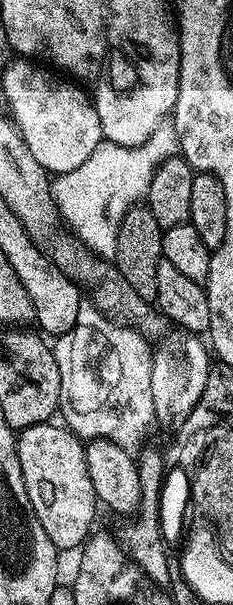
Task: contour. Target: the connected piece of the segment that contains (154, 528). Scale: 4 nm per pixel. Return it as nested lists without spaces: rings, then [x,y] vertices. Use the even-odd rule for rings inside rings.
[[[142,448],[140,452],[136,454],[135,460],[137,463],[137,470],[139,471],[139,483],[141,484],[141,495],[139,498],[139,504],[136,506],[135,514],[137,518],[134,521],[129,521],[121,529],[121,537],[119,536],[119,545],[121,549],[131,558],[137,566],[142,569],[146,575],[148,575],[150,581],[158,587],[165,587],[170,584],[171,574],[168,571],[168,559],[170,554],[167,550],[167,544],[164,538],[161,537],[160,531],[160,491],[163,487],[167,463],[165,463],[165,457],[157,449],[145,449]]]

